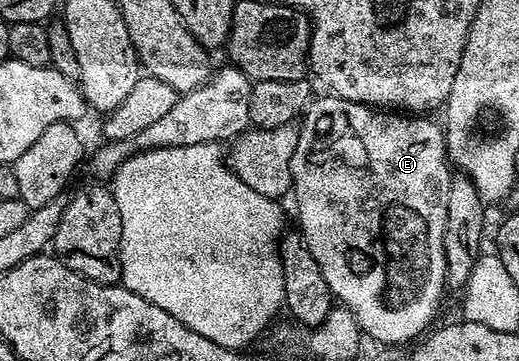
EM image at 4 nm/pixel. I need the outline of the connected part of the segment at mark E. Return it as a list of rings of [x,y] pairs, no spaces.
[[[316,96],[308,103],[308,109],[304,111],[298,126],[292,157],[291,193],[296,194],[296,214],[300,217],[299,233],[304,235],[304,242],[310,248],[310,256],[318,260],[318,268],[322,268],[322,276],[326,276],[326,284],[330,284],[333,299],[356,317],[356,323],[367,337],[369,334],[376,342],[408,342],[411,338],[419,339],[433,325],[432,317],[440,310],[440,301],[446,295],[448,284],[444,233],[446,200],[450,200],[453,171],[448,161],[448,148],[444,145],[443,129],[437,123],[435,126],[428,116],[385,112],[383,109],[364,106],[361,102],[351,102],[345,98],[324,97],[328,98]]]

